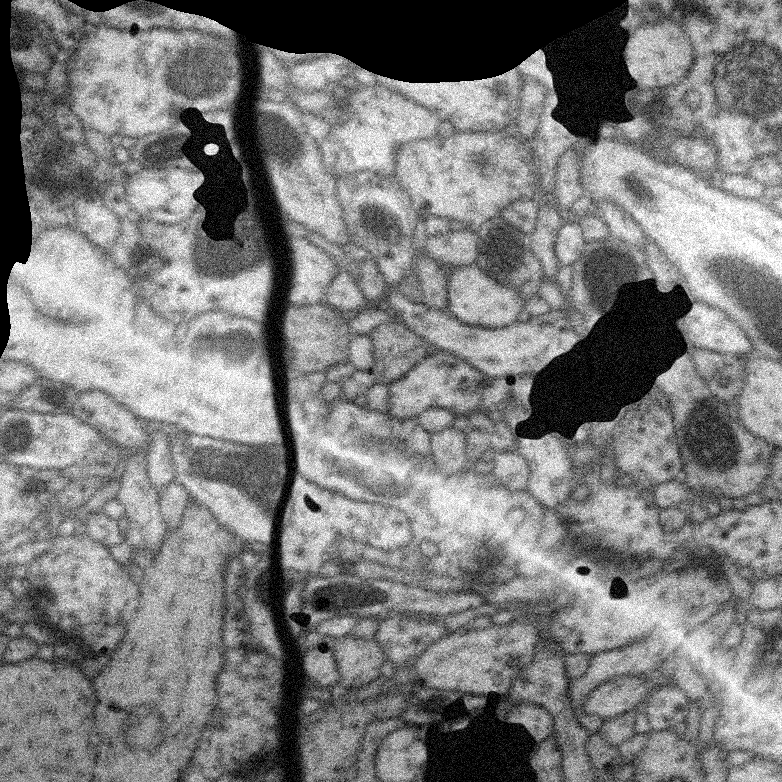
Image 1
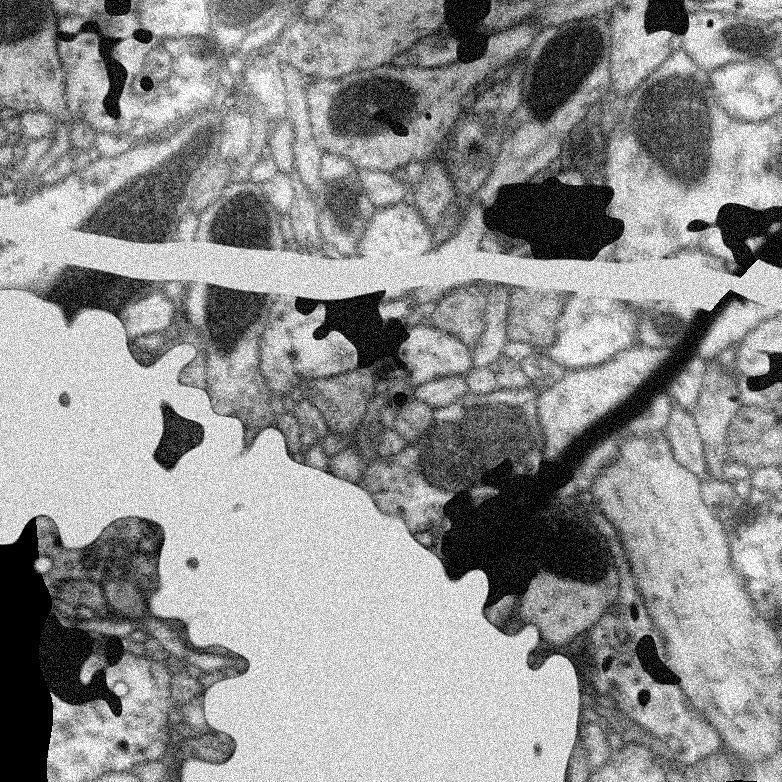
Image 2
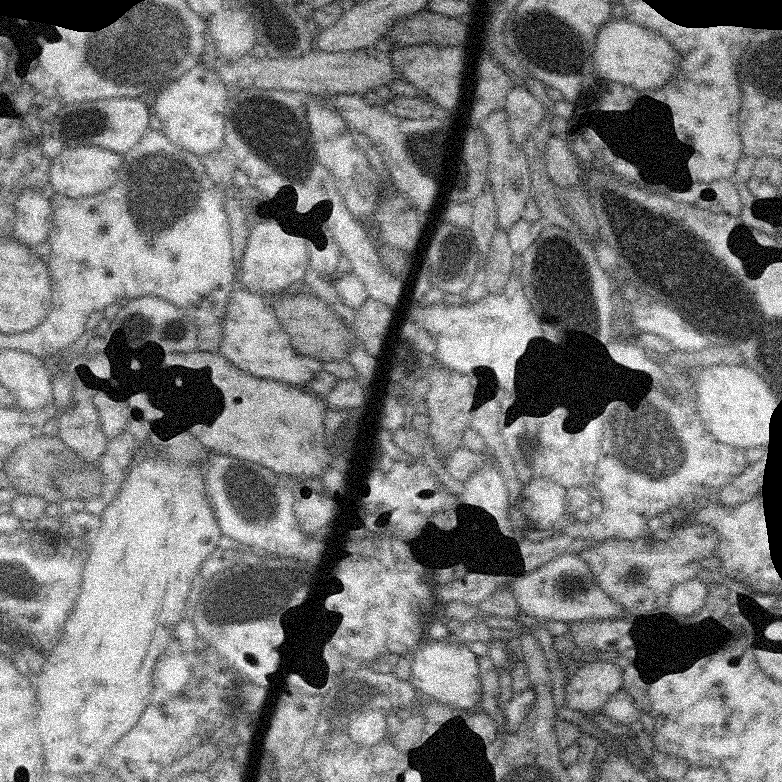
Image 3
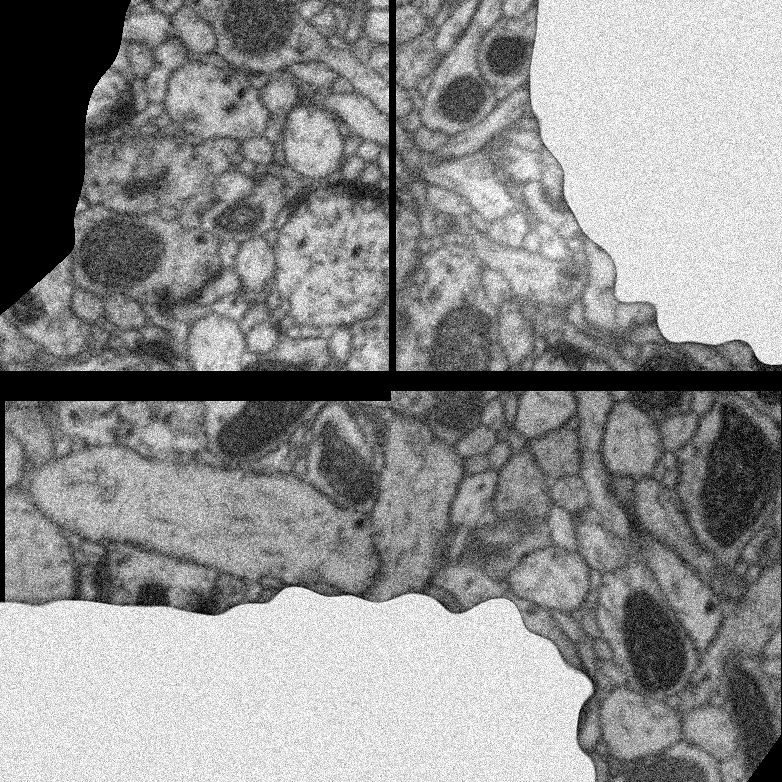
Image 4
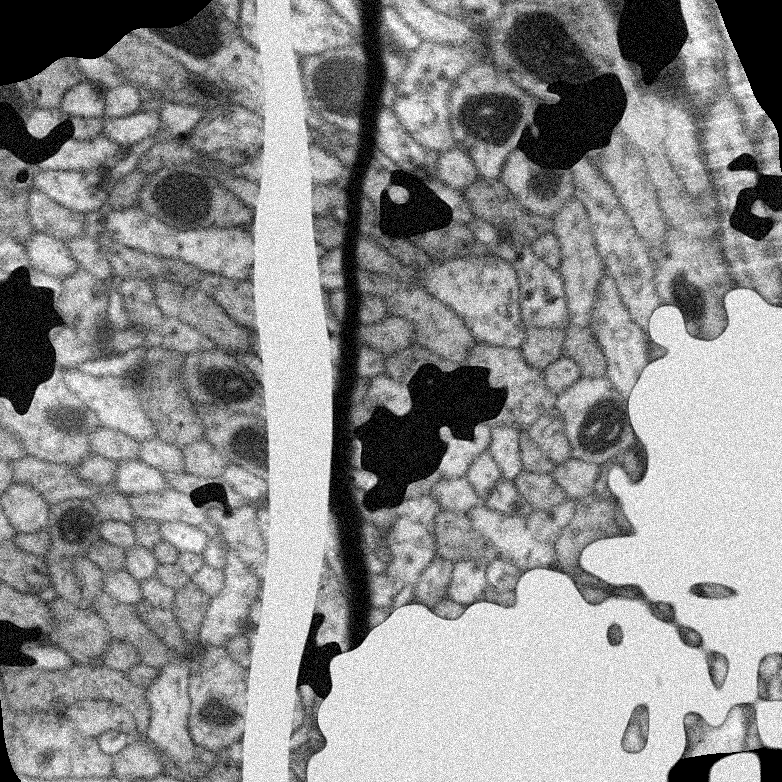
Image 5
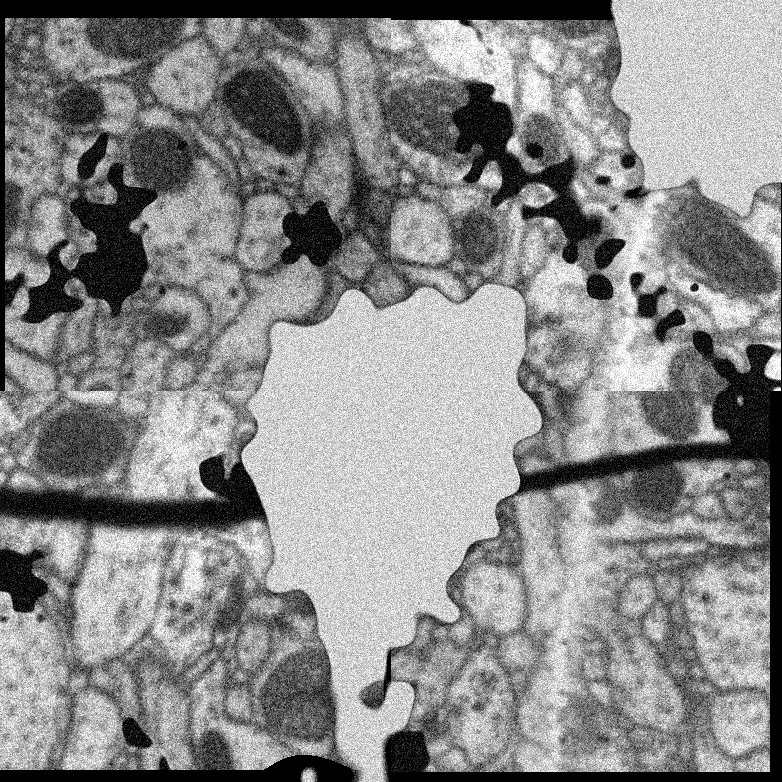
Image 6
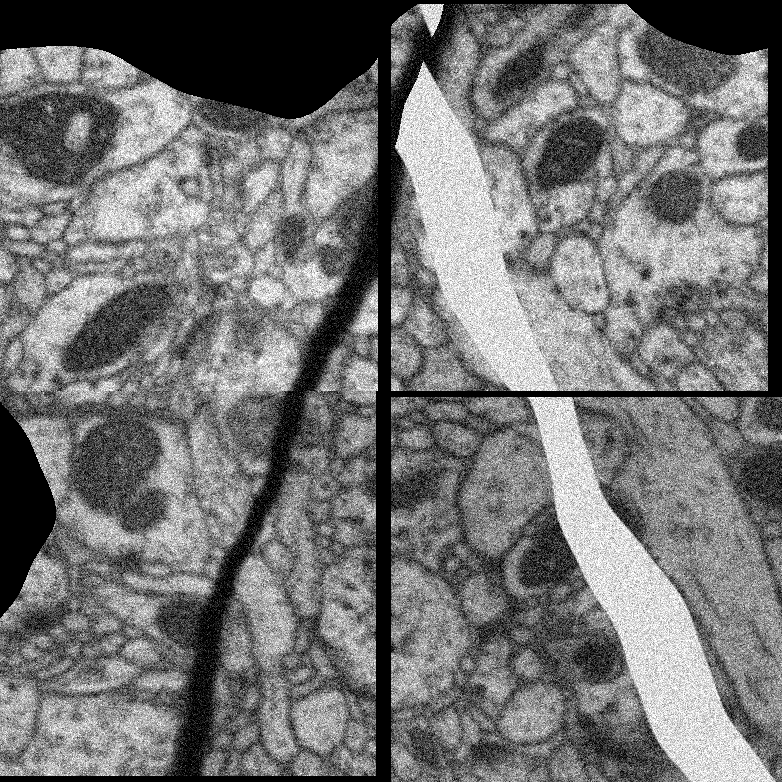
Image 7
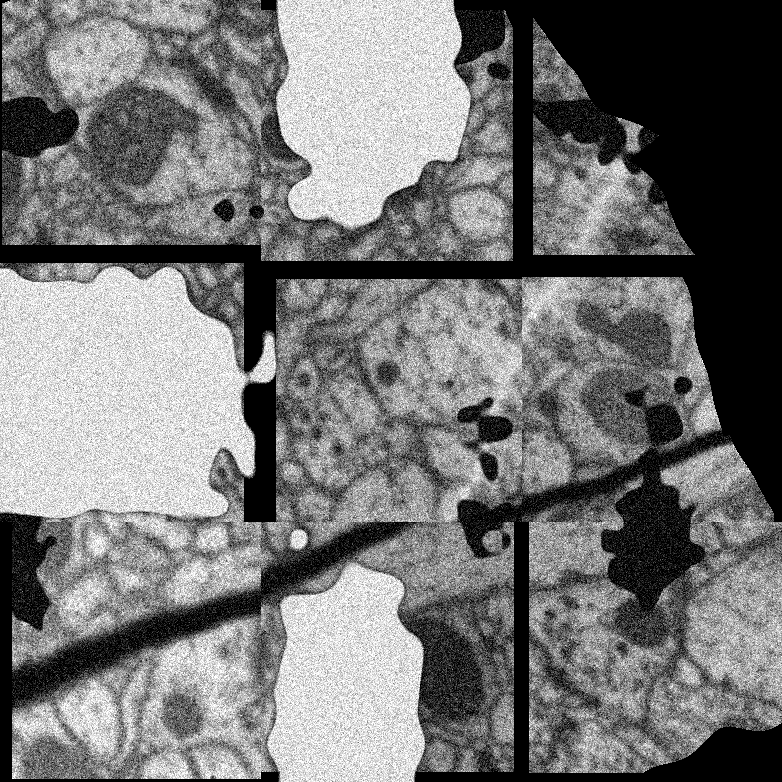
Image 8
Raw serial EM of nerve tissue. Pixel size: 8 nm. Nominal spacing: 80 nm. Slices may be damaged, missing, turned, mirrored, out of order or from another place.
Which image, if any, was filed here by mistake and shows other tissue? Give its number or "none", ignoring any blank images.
5

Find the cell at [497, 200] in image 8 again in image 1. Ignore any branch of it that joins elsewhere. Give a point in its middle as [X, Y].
[480, 661]

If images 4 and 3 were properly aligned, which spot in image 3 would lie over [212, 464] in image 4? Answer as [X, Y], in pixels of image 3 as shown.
[182, 615]

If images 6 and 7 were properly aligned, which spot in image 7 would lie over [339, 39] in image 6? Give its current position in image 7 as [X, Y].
[472, 82]

